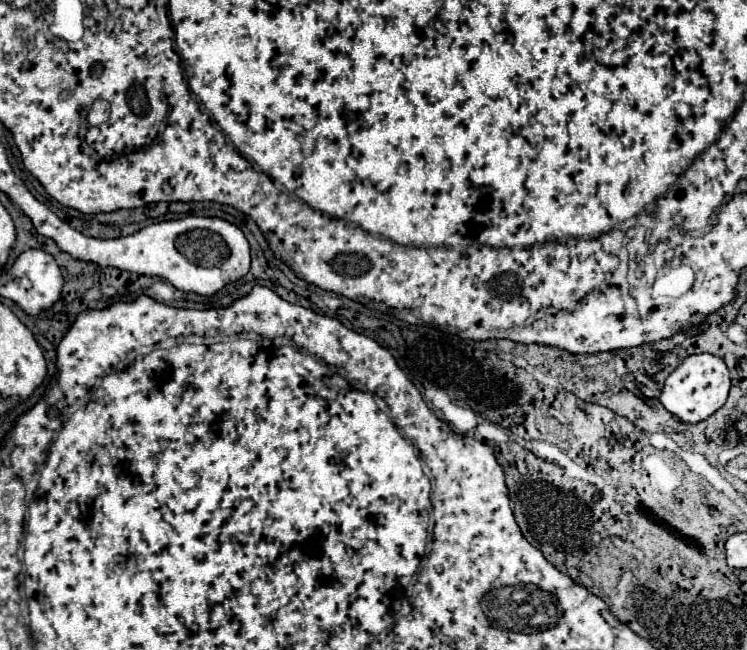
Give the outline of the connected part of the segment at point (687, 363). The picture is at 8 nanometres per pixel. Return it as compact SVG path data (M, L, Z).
M710 353L690 355L666 379L666 387L664 387L662 395L660 395L660 401L668 411L672 411L684 423L704 421L726 403L728 389L730 389L726 371L728 369L724 367L724 361L720 357L716 357L716 355L710 355Z

